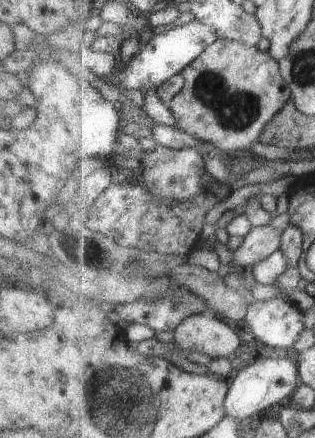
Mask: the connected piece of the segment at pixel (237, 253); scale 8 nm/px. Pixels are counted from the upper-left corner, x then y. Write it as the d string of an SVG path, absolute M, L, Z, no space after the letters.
M268 226L253 227L243 239L243 243L231 251L231 260L242 270L252 268L267 256L281 248L283 232Z

